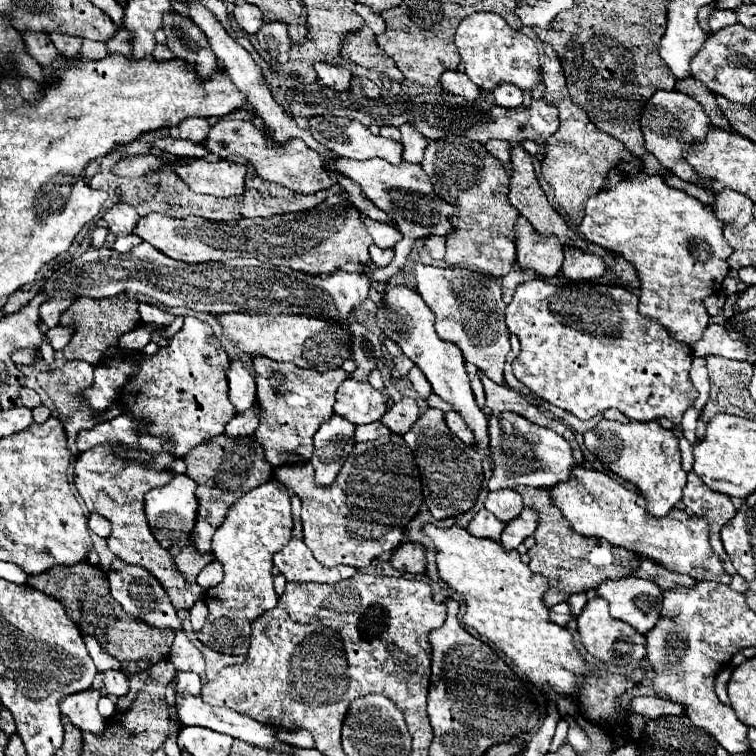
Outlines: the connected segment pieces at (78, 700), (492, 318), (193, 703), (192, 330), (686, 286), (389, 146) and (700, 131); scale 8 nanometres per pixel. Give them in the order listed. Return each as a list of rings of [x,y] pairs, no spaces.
[[[99,689],[79,691],[79,693],[73,693],[73,695],[63,697],[59,701],[59,709],[81,731],[91,731],[91,733],[99,735],[105,729],[105,719],[97,711],[99,697],[101,697],[101,691]]]
[[[415,265],[417,291],[423,301],[435,313],[435,331],[441,339],[455,343],[465,361],[473,363],[497,385],[505,385],[503,365],[505,357],[511,351],[509,329],[505,325],[505,303],[501,299],[501,287],[487,275],[461,269],[461,267],[433,267],[433,265]]]
[[[183,697],[177,699],[177,711],[183,725],[199,725],[213,729],[217,733],[231,735],[233,739],[241,739],[259,747],[277,747],[285,745],[277,741],[273,735],[273,729],[267,725],[259,725],[257,721],[251,721],[251,717],[241,715],[227,707],[211,707],[201,697]]]
[[[185,317],[183,329],[173,337],[169,347],[159,349],[151,357],[137,357],[141,371],[121,391],[123,413],[147,417],[153,423],[149,425],[153,435],[173,435],[175,443],[165,443],[165,449],[177,457],[185,457],[191,445],[199,445],[199,441],[207,441],[207,437],[217,437],[225,431],[225,425],[235,415],[235,407],[227,397],[225,377],[229,355],[207,323]]]
[[[639,171],[635,175],[625,175],[619,183],[609,183],[605,179],[601,193],[589,197],[585,219],[579,229],[591,243],[615,255],[621,255],[635,267],[637,277],[641,279],[641,315],[663,325],[667,333],[677,341],[689,345],[699,341],[703,329],[709,325],[709,315],[703,307],[703,299],[721,291],[721,281],[729,273],[727,257],[733,253],[723,237],[723,227],[717,227],[717,217],[711,215],[711,207],[701,205],[699,199],[687,195],[685,191],[669,187],[661,175],[647,175],[645,171]]]
[[[311,117],[309,119],[311,125],[311,133],[313,137],[323,143],[325,147],[329,147],[335,155],[339,157],[347,157],[347,159],[373,159],[373,157],[381,157],[393,165],[399,165],[403,161],[403,145],[399,141],[393,139],[385,139],[381,135],[373,135],[363,123],[359,121],[351,121],[347,117]]]
[[[655,91],[651,99],[647,101],[643,115],[641,115],[641,131],[645,139],[645,149],[653,153],[663,167],[667,167],[673,175],[677,175],[683,181],[695,181],[695,171],[683,161],[681,153],[687,149],[687,145],[701,141],[707,135],[707,127],[711,127],[709,117],[703,113],[703,107],[685,93],[679,91]]]

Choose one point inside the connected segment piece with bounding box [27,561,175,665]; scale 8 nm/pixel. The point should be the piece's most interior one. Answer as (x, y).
(83, 588)

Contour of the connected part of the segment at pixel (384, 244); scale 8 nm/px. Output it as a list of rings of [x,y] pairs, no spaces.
[[[365,217],[365,225],[373,237],[373,243],[381,249],[391,249],[395,247],[397,241],[401,241],[401,231],[391,223],[379,223],[379,221]]]

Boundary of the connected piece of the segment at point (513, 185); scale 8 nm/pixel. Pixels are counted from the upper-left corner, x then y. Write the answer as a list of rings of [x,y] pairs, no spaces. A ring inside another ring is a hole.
[[[513,145],[511,147],[511,165],[513,165],[513,171],[511,171],[511,181],[509,181],[509,201],[511,205],[523,215],[527,217],[527,221],[543,235],[551,235],[551,237],[557,237],[563,245],[571,245],[571,247],[577,247],[577,249],[585,249],[587,243],[575,233],[569,229],[569,225],[565,223],[565,219],[553,209],[553,205],[547,201],[547,195],[543,193],[537,177],[535,177],[535,169],[533,169],[533,157],[521,147],[521,145]]]

